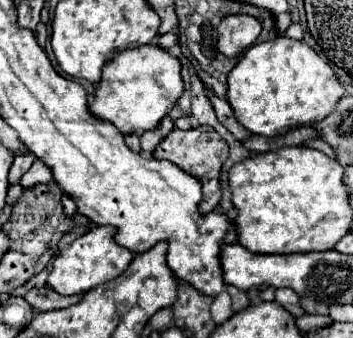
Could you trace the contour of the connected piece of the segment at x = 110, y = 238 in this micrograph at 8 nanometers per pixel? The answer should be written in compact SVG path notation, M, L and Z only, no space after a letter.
M101 225L101 227L93 227L91 231L87 231L85 235L77 237L65 251L61 251L55 259L55 267L49 273L49 287L55 289L61 295L77 295L77 293L85 293L101 283L107 283L109 279L115 279L117 275L121 275L127 265L133 259L133 251L119 247L119 243L115 241L115 227L109 225Z

